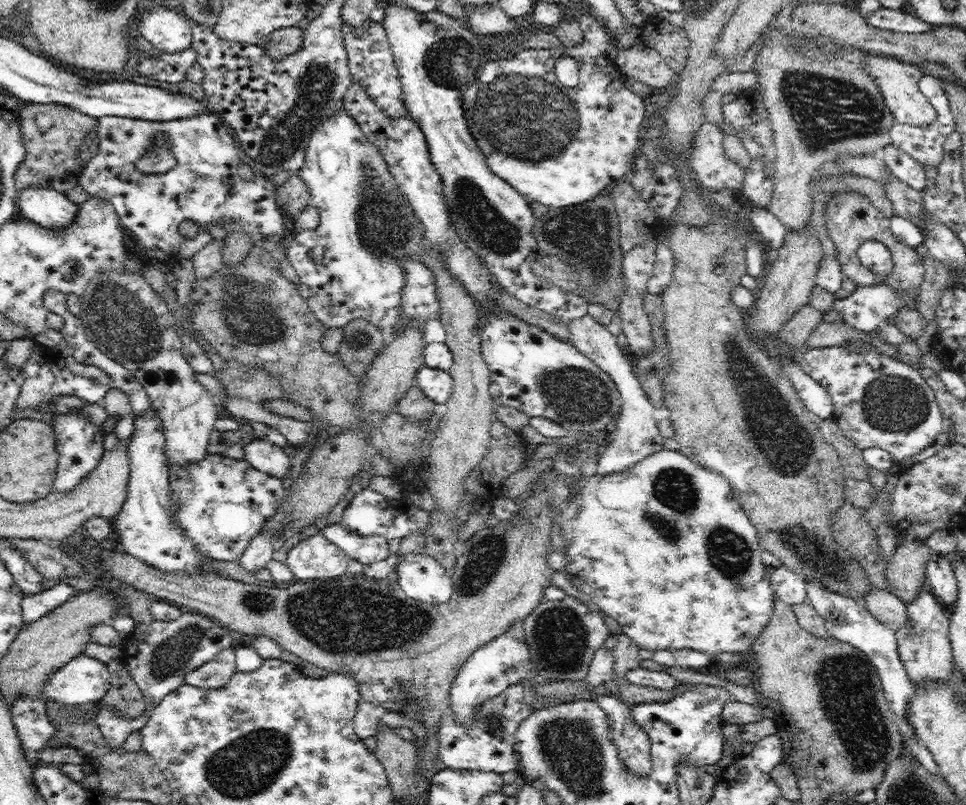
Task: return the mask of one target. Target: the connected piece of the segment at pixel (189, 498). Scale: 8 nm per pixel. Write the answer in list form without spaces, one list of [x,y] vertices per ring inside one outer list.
[[[207,453],[204,456],[204,460],[196,462],[196,464],[188,464],[186,468],[183,466],[175,466],[175,464],[169,464],[170,466],[170,491],[172,491],[172,507],[174,507],[174,521],[184,529],[184,535],[188,535],[188,539],[192,539],[194,548],[198,549],[200,553],[204,554],[206,558],[210,557],[213,560],[228,560],[228,562],[237,562],[238,558],[242,556],[245,548],[249,542],[262,530],[262,526],[269,518],[272,518],[276,514],[280,506],[280,502],[285,498],[286,490],[282,487],[282,479],[276,478],[271,474],[260,472],[256,470],[246,459],[236,460],[225,455],[210,454]]]

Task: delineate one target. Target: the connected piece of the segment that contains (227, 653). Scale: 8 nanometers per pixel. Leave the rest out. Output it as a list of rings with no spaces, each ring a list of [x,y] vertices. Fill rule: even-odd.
[[[233,645],[220,651],[212,660],[188,672],[184,676],[184,683],[198,688],[222,688],[237,671],[235,663],[235,649]]]

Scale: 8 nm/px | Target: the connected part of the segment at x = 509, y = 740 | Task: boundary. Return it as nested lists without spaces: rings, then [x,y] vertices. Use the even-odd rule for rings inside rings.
[[[520,683],[511,684],[498,696],[486,700],[476,712],[475,720],[472,720],[470,726],[455,722],[453,714],[440,720],[437,757],[442,760],[442,764],[454,771],[496,772],[501,775],[518,771],[520,759],[515,752],[515,734],[520,723],[528,718],[533,709],[522,701],[522,689]]]

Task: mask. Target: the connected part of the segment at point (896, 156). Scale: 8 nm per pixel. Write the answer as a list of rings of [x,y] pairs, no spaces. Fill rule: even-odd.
[[[892,143],[887,144],[883,150],[886,166],[891,174],[900,180],[907,182],[912,188],[922,192],[926,186],[926,169],[924,165],[912,159],[912,156],[896,148]]]

